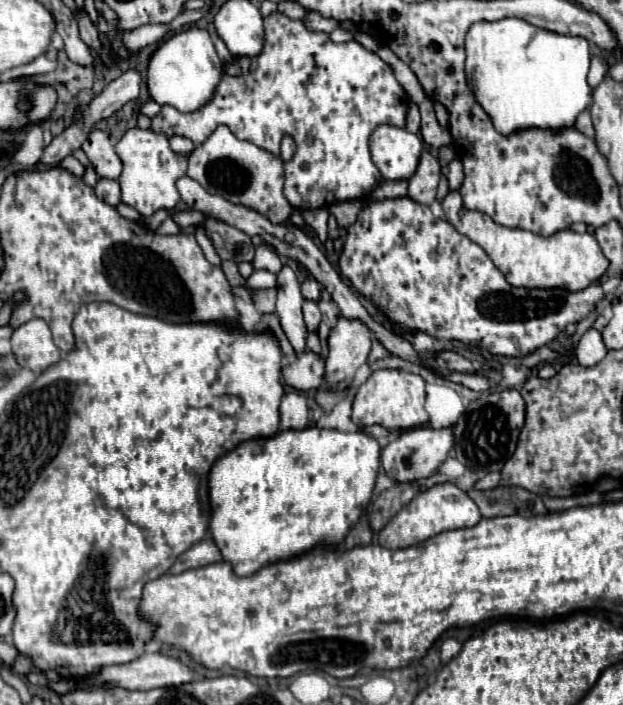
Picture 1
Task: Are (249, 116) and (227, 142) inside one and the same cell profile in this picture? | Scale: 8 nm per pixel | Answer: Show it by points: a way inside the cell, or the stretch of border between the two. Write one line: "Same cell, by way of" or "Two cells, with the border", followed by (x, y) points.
Two cells, with the border (200, 145), (218, 126), (224, 125), (228, 126), (232, 134), (235, 134), (240, 140), (253, 142), (256, 146), (260, 147)

